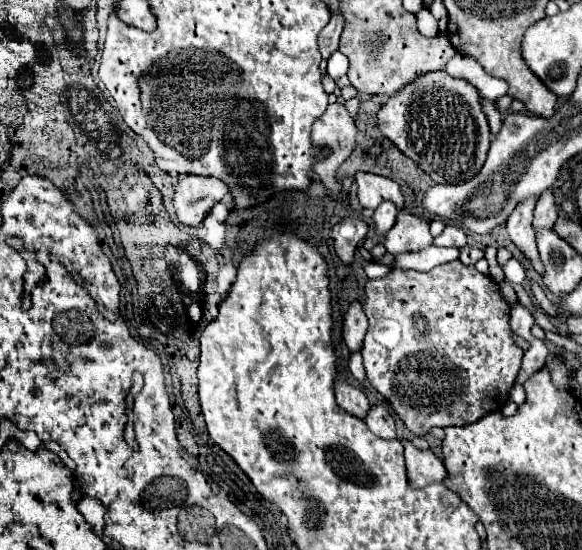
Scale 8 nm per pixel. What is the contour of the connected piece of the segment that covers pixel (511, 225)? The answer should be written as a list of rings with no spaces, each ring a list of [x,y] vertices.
[[[536,197],[520,203],[514,213],[510,215],[508,223],[506,223],[506,231],[512,239],[512,243],[520,249],[520,253],[524,255],[526,263],[542,277],[542,259],[538,255],[538,247],[536,247],[536,237],[534,237],[534,229],[532,229],[532,211],[536,205]]]

